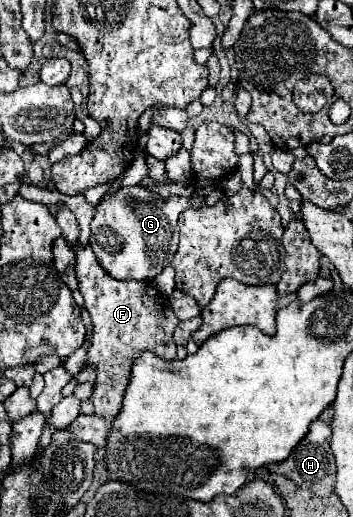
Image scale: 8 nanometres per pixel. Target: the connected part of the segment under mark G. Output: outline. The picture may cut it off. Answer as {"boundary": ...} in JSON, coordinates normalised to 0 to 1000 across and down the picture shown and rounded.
{"boundary":[[[377,358],[377,362],[343,362],[326,373],[297,373],[286,381],[286,389],[269,400],[269,416],[258,427],[258,478],[263,489],[280,505],[280,513],[326,540],[382,540],[382,544],[433,544],[439,532],[450,532],[490,501],[496,485],[501,485],[501,470],[507,470],[507,439],[501,439],[501,420],[518,404],[558,404],[581,393],[575,381],[541,377],[541,381],[479,381],[462,385],[456,377],[399,362],[399,358]]]}

